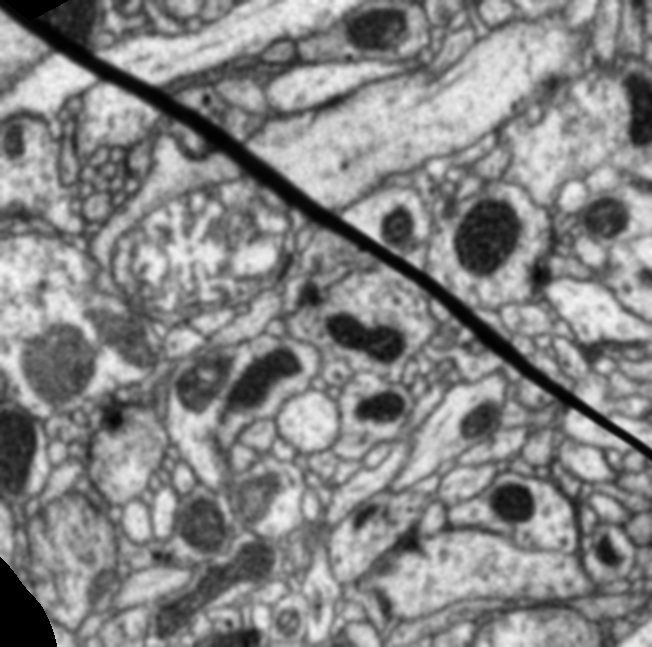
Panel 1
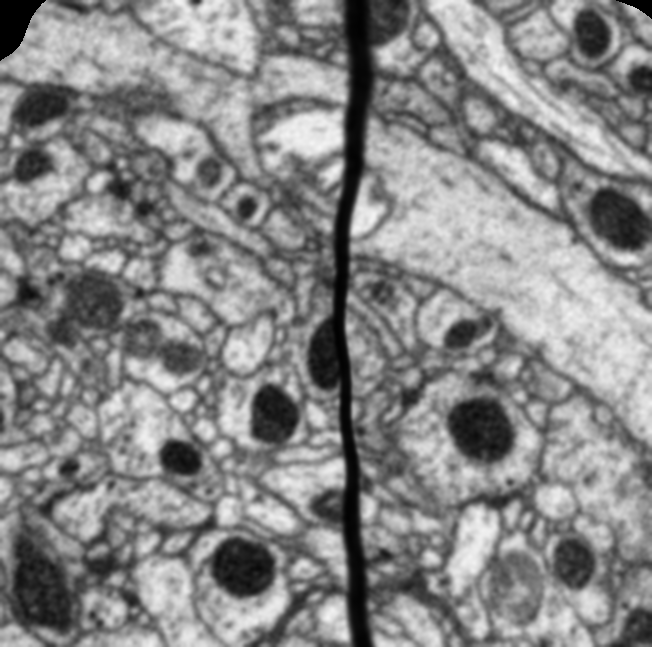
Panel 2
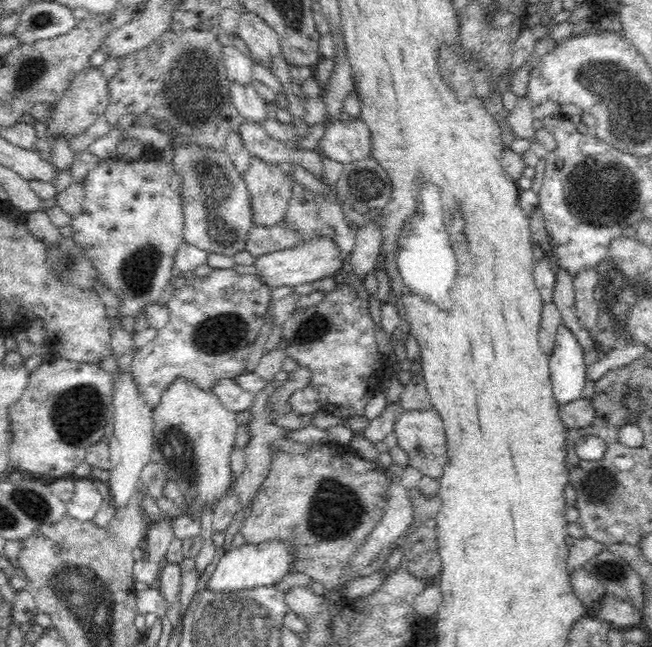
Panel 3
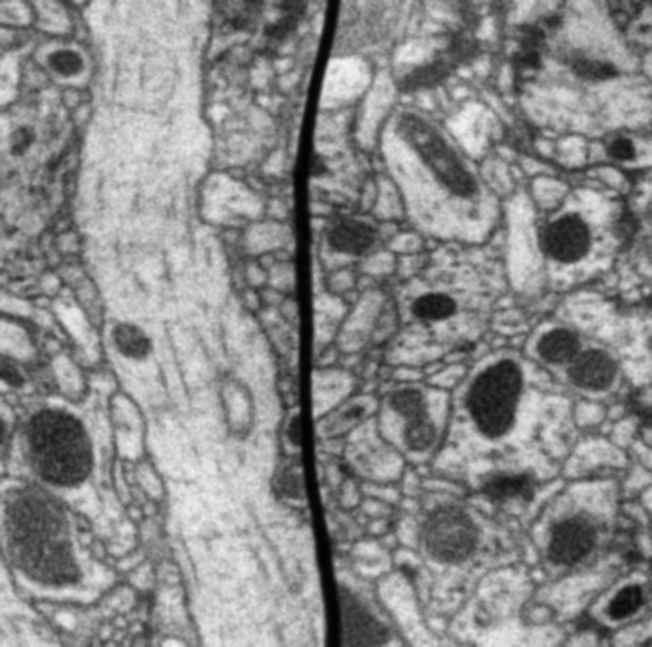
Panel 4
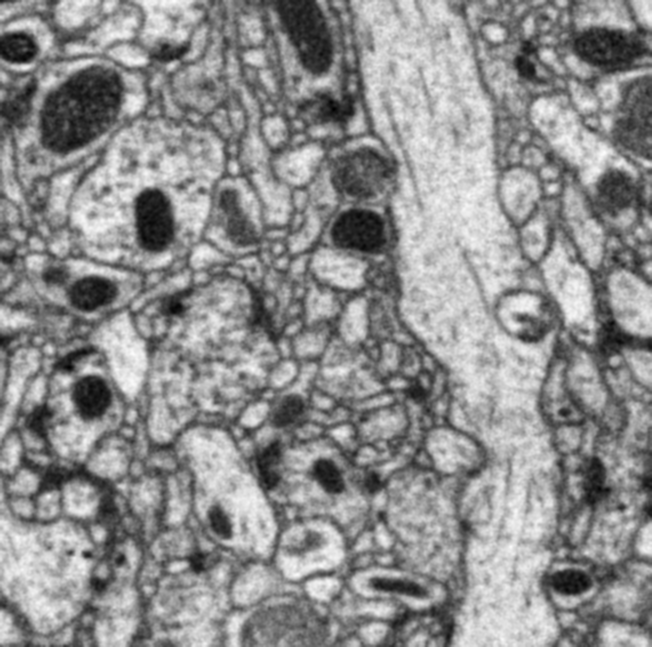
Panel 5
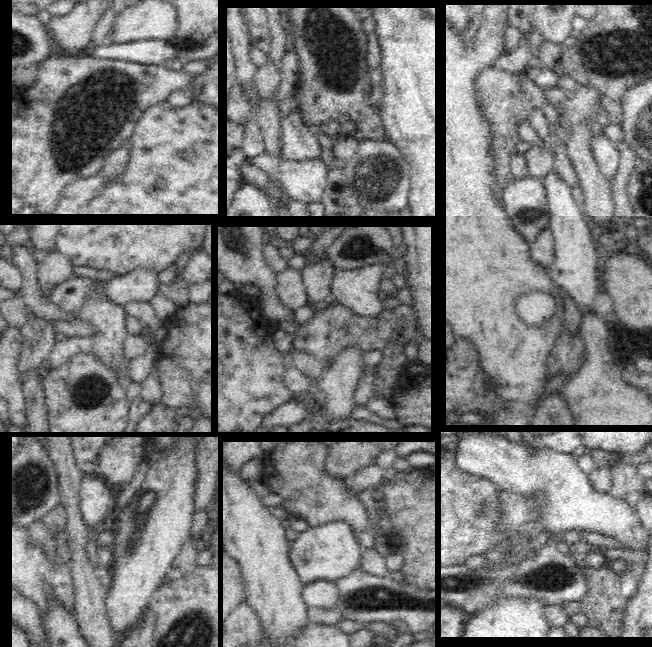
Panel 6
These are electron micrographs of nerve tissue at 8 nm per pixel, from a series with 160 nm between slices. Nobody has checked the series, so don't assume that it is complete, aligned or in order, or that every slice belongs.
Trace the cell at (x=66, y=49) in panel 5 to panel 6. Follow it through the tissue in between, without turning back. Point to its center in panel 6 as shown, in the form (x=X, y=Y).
(x=153, y=19)

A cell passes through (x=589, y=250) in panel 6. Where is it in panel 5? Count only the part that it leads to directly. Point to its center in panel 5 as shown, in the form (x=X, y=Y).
(x=569, y=283)

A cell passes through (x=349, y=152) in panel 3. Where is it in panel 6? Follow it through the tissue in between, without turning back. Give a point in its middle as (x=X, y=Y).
(x=305, y=181)

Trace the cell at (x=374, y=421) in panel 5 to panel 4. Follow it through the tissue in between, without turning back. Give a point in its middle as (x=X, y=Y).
(x=265, y=235)

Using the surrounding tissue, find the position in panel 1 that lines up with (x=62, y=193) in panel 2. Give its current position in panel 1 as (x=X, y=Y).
(x=90, y=490)

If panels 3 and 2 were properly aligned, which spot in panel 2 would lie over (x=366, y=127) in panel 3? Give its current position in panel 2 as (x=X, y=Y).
(x=198, y=159)

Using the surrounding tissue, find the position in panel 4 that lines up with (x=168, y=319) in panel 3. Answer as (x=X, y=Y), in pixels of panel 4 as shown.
(x=486, y=322)

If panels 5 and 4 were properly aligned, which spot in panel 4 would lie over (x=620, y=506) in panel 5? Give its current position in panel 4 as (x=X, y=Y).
(x=25, y=151)

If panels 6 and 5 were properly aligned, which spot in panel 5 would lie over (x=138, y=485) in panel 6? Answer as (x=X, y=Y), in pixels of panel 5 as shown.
(x=126, y=480)

